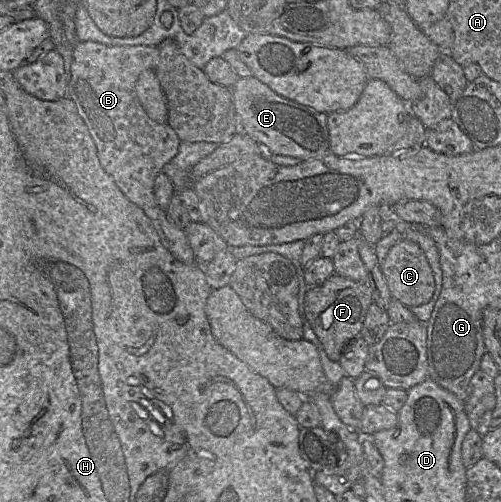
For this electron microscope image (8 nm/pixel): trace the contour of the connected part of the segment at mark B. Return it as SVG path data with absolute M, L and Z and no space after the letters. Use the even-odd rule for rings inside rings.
M93 41L78 42L73 51L67 96L75 103L95 142L102 168L113 177L123 194L144 211L157 230L163 246L176 259L192 265L196 263L196 257L185 231L170 221L167 212L160 208L154 195L155 179L163 167L177 155L181 140L169 123L159 124L147 115L136 92L139 76L144 70L155 70L159 57L159 48L156 46L107 46Z

